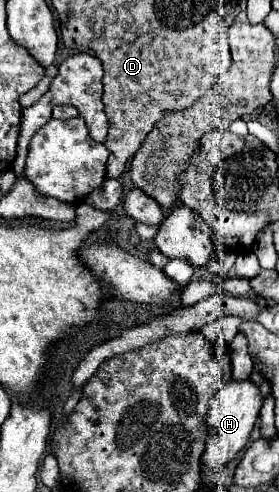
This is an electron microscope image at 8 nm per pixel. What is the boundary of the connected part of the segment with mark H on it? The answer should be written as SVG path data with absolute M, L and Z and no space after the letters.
M231 380L223 390L215 394L215 398L209 402L209 416L207 416L207 448L203 454L203 464L211 472L221 472L221 468L231 462L237 452L241 452L251 436L251 430L255 426L255 420L259 416L263 398L259 394L259 388L249 380Z

